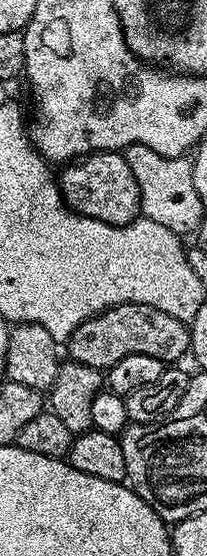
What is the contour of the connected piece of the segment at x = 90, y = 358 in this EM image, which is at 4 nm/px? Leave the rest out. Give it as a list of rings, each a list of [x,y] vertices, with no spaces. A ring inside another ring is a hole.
[[[115,304],[96,316],[90,317],[66,342],[66,352],[82,366],[94,366],[107,370],[114,362],[122,362],[129,354],[150,354],[165,365],[172,366],[190,352],[190,328],[187,323],[154,306],[145,304]],[[68,348],[68,352],[67,352]]]

